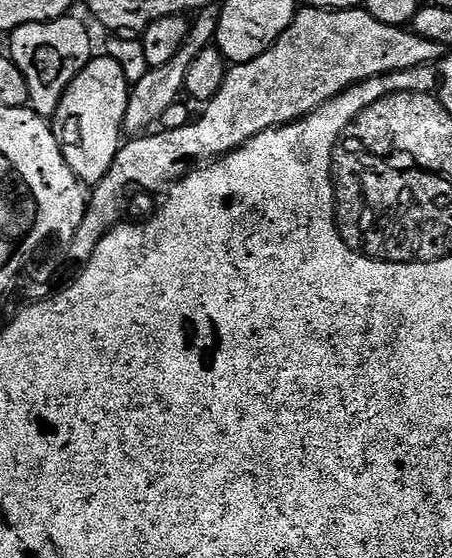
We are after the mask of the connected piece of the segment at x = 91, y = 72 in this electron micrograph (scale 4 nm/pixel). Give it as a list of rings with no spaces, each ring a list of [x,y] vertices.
[[[106,55],[93,56],[64,91],[53,118],[55,138],[59,140],[59,146],[65,155],[65,163],[79,176],[84,186],[94,187],[99,182],[108,180],[107,172],[125,137],[123,120],[127,110],[128,92],[129,83],[125,79],[125,71],[121,71],[121,63],[117,63],[117,59]]]

